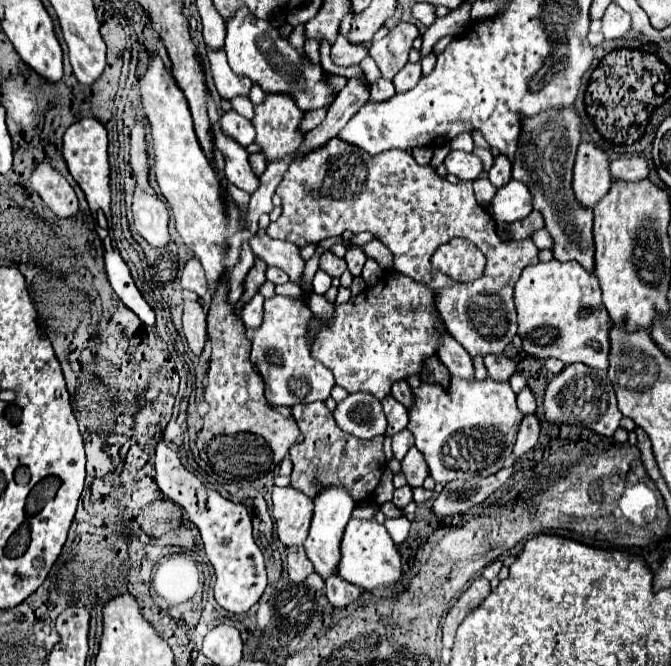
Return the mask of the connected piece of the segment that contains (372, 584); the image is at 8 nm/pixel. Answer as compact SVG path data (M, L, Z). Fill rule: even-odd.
M351 518L341 538L341 558L337 572L343 580L359 586L361 590L373 590L377 586L391 586L401 576L401 556L385 526L377 520Z

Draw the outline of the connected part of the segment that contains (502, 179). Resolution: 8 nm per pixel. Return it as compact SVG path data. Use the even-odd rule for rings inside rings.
M497 156L491 170L489 170L489 180L499 188L501 184L511 180L511 160L507 156Z

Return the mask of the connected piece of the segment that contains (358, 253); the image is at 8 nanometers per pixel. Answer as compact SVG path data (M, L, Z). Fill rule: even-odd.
M353 246L347 250L345 254L345 262L347 262L347 270L353 274L353 276L361 276L361 270L363 270L363 264L365 264L365 254L359 246Z

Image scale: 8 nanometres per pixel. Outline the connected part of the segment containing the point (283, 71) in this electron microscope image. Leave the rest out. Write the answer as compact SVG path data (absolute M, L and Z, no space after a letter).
M239 8L225 20L225 26L225 54L237 76L247 76L253 84L261 86L265 94L289 94L301 112L327 108L335 100L335 90L329 86L321 66L313 64L305 52L295 50L289 40L271 26L271 22L257 18L249 12L249 8Z

